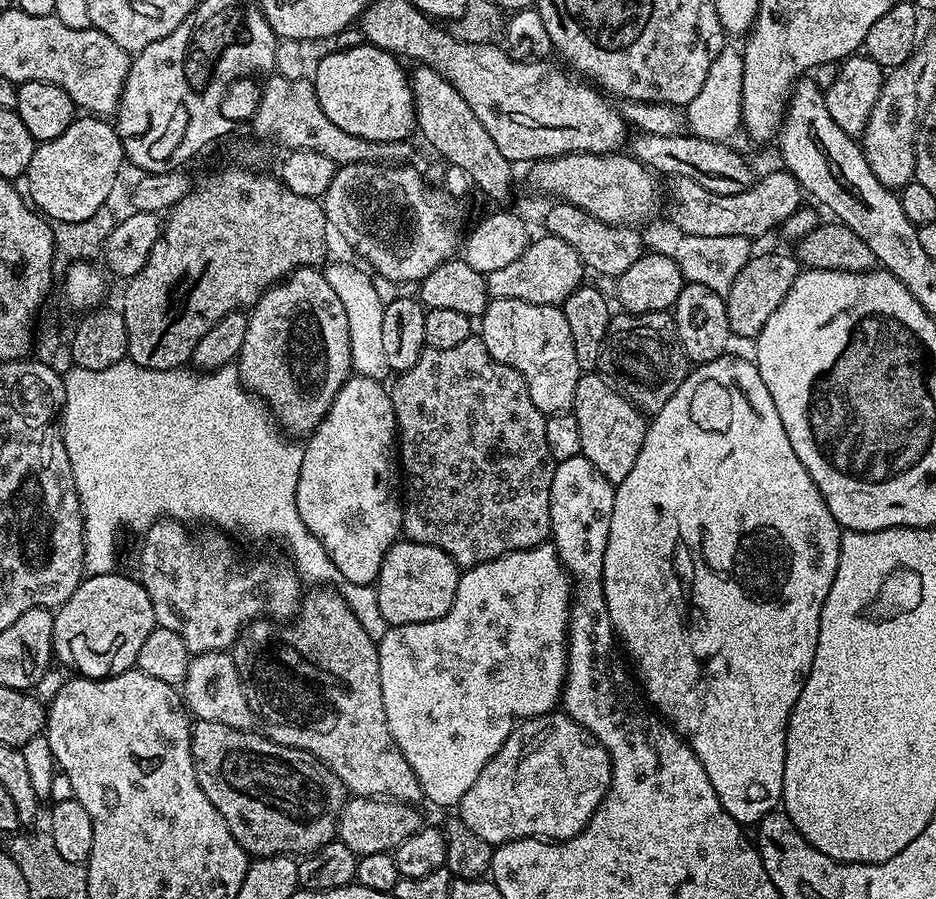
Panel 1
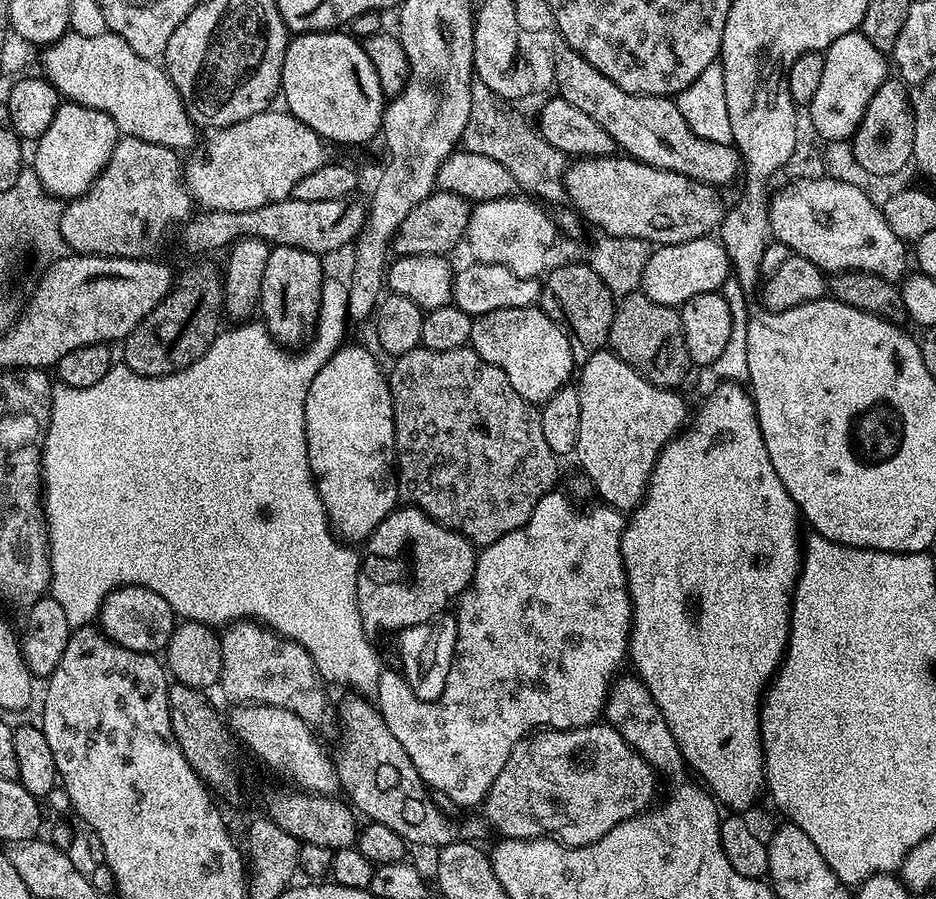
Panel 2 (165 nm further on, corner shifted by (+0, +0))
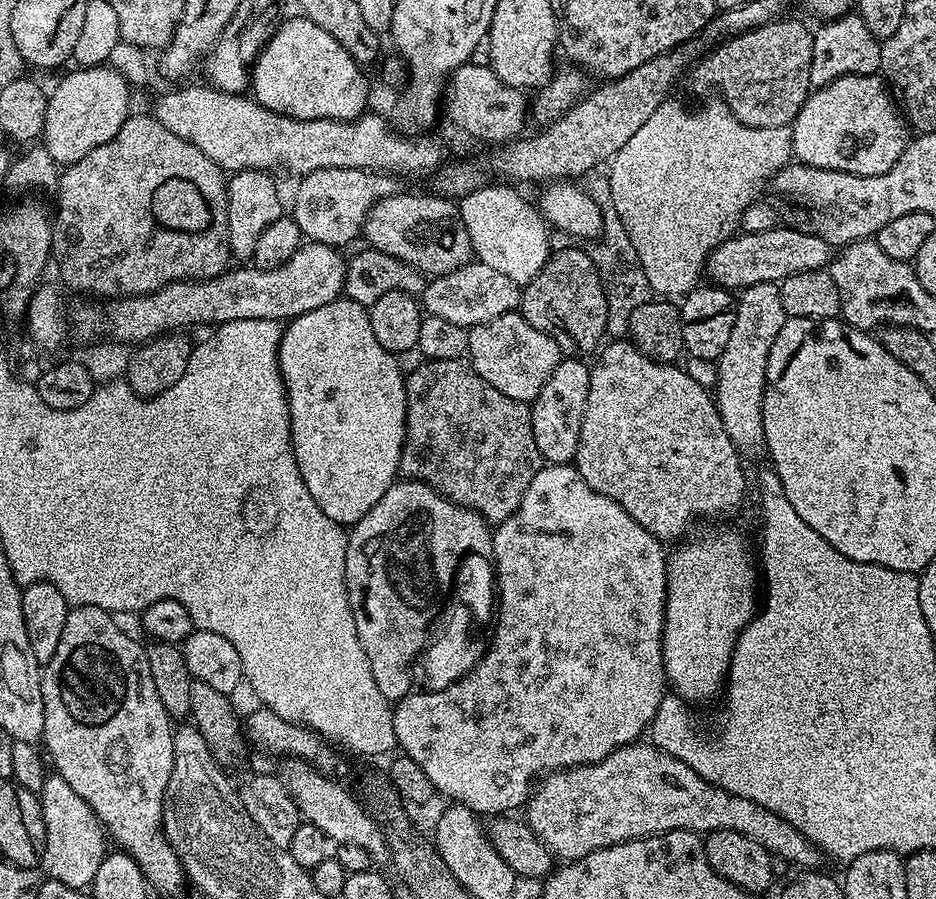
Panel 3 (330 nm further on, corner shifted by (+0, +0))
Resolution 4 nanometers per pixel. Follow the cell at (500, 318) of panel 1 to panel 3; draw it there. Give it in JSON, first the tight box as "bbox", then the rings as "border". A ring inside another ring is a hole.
{"bbox":[467,311,562,402],"border":[[[514,311],[468,329],[467,359],[472,369],[486,378],[494,390],[502,390],[506,398],[531,402],[536,399],[542,386],[546,386],[546,378],[550,378],[550,374],[554,374],[560,365],[562,353],[554,338],[542,330],[534,330],[534,326],[530,326],[519,311]]]}

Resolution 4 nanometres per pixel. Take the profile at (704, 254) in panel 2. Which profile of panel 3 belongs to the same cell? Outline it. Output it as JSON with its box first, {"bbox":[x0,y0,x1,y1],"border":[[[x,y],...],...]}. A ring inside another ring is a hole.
{"bbox":[706,226,834,290],"border":[[[777,226],[768,232],[741,231],[722,242],[708,256],[706,276],[713,285],[729,290],[749,288],[762,282],[779,284],[787,276],[806,270],[827,269],[834,255],[833,245],[807,230]]]}

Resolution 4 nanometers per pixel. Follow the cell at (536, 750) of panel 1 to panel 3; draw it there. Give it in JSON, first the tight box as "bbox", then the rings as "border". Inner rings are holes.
{"bbox":[526,742,826,870],"border":[[[651,742],[627,744],[596,764],[578,764],[574,768],[562,768],[545,775],[529,795],[526,811],[530,830],[553,857],[564,862],[577,860],[594,850],[609,848],[624,840],[639,840],[641,836],[657,836],[660,832],[707,834],[718,830],[738,831],[751,841],[758,842],[773,857],[781,856],[786,863],[797,864],[800,870],[819,869],[820,863],[826,860],[818,845],[810,842],[802,830],[790,826],[786,818],[774,814],[774,810],[766,810],[766,806],[750,802],[750,798],[738,798],[726,789],[706,782],[693,768],[686,766],[686,762],[666,754]]]}

